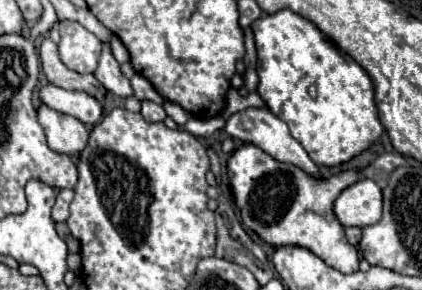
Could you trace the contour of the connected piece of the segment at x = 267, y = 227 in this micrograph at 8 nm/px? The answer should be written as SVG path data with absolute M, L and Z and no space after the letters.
M252 143L242 145L228 159L228 175L242 223L258 233L266 243L300 245L318 255L340 273L358 271L358 251L344 237L344 227L332 213L332 203L342 189L360 179L358 169L346 169L330 177L312 177L290 163L280 163Z

